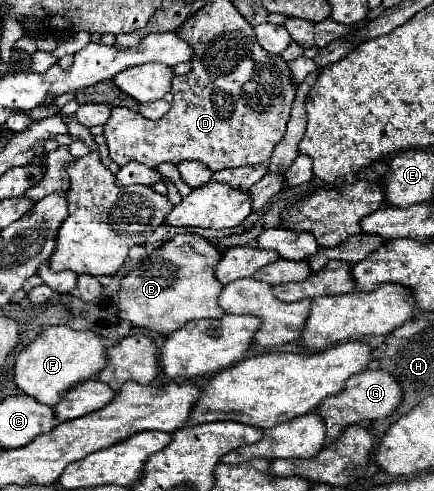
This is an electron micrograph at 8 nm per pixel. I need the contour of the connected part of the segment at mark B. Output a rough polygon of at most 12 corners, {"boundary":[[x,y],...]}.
{"boundary":[[175,234],[123,280],[119,316],[171,334],[223,318],[221,250]]}

